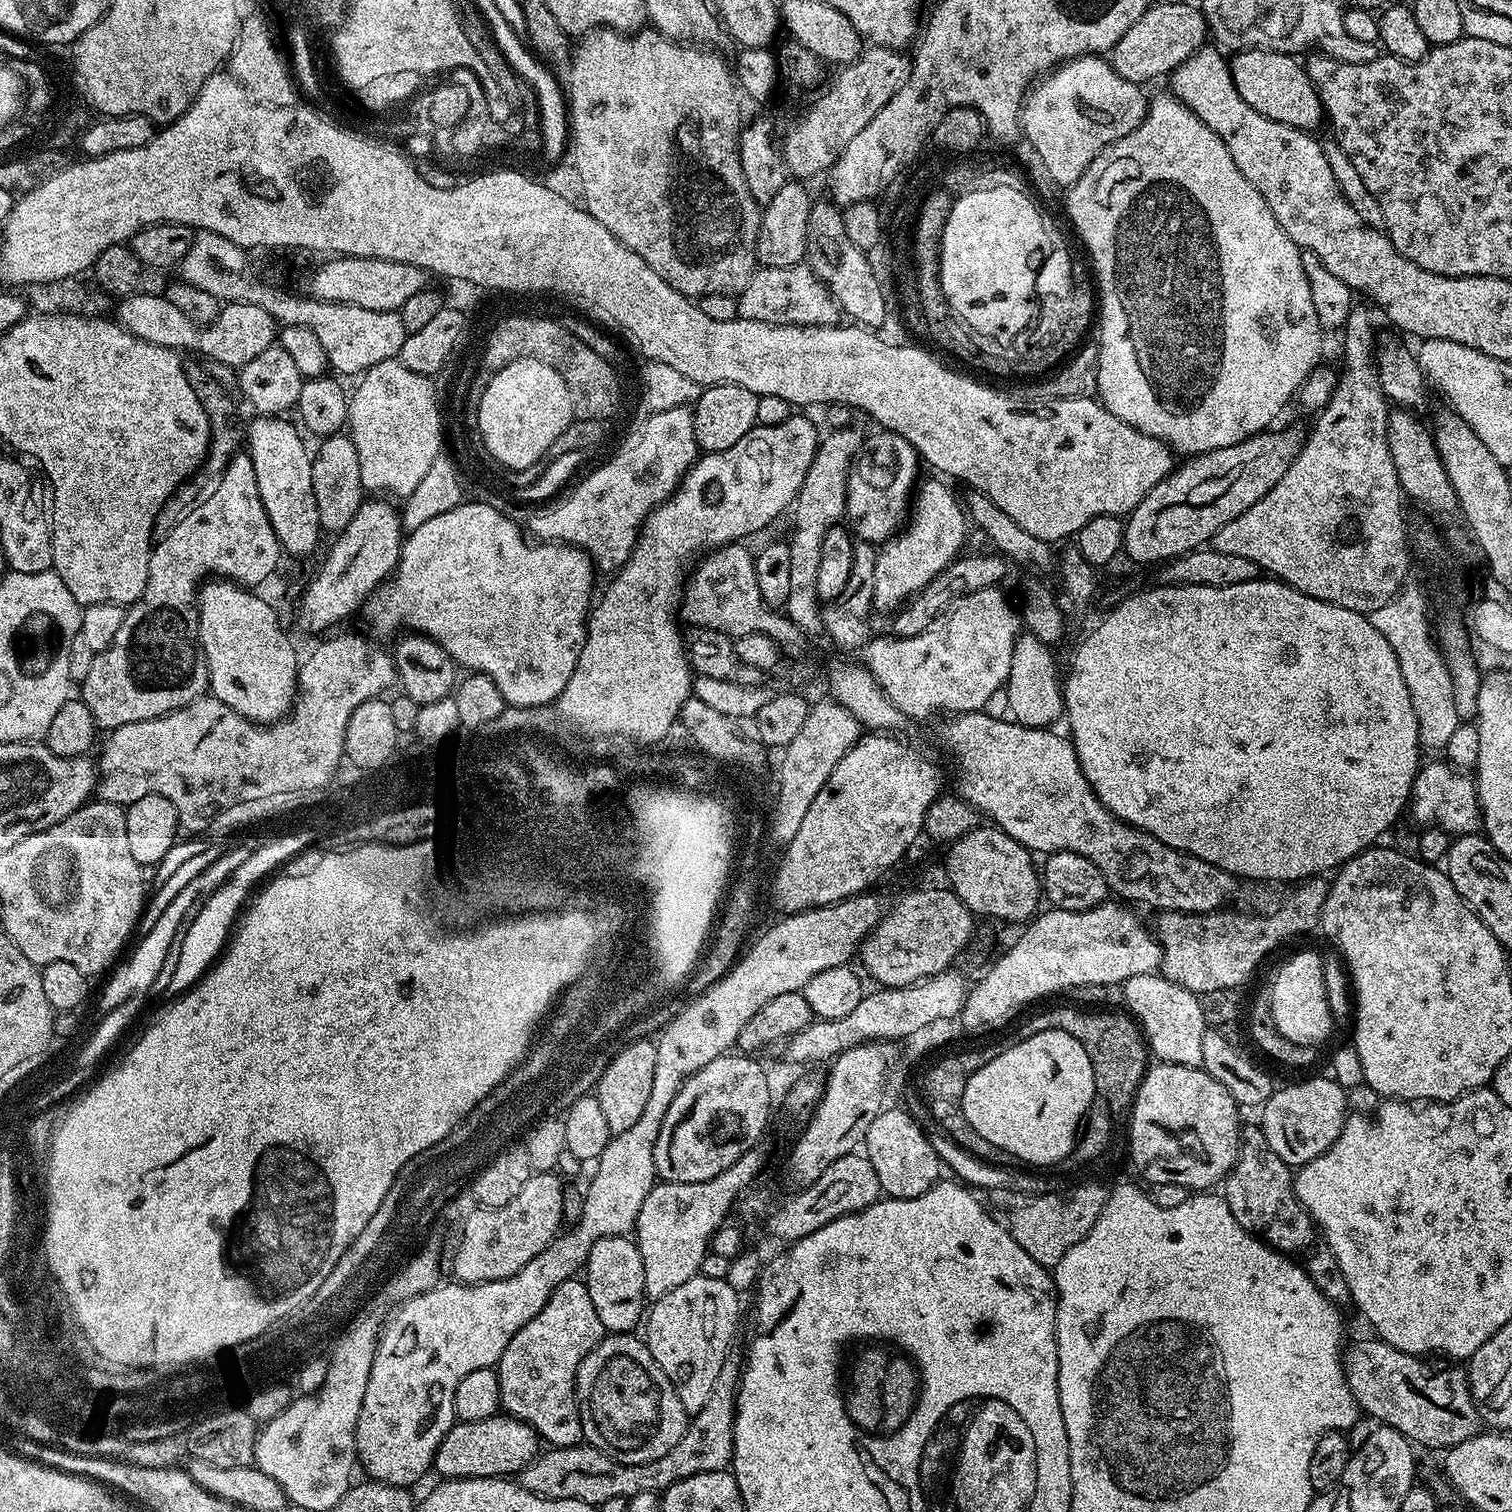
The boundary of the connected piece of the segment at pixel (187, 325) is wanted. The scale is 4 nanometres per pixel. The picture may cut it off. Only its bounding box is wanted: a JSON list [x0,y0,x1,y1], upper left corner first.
[114,290,278,370]

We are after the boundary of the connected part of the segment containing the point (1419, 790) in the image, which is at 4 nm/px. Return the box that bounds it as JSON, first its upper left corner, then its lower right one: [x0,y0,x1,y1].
[1410,760,1482,837]

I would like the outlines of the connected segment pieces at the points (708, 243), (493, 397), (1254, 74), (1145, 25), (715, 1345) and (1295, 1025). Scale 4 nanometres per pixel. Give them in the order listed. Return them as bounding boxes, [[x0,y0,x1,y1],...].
[[566,26,762,298],[474,360,571,471],[1231,48,1325,134],[1110,2,1209,86],[646,1274,740,1414],[1270,952,1332,1046]]

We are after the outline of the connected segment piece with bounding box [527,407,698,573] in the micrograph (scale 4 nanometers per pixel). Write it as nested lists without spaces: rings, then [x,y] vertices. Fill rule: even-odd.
[[[691,407],[666,410],[664,414],[657,415],[648,424],[648,440],[632,452],[632,456],[620,456],[611,467],[604,468],[604,494],[598,496],[598,500],[578,500],[578,506],[566,506],[560,510],[557,503],[553,503],[548,511],[537,511],[534,518],[530,518],[530,526],[527,531],[536,536],[540,542],[555,542],[566,544],[573,548],[581,548],[592,560],[593,565],[601,573],[612,572],[623,569],[631,561],[632,553],[636,550],[636,541],[644,527],[645,520],[652,515],[654,509],[668,499],[669,489],[664,489],[664,484],[679,485],[684,479],[690,466],[695,465],[698,460],[698,449],[696,446],[696,421]]]

